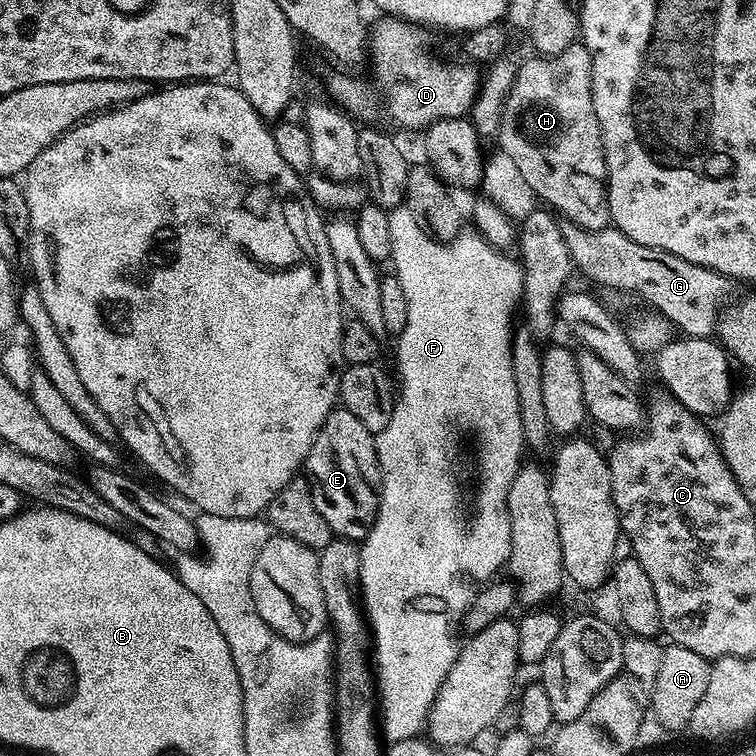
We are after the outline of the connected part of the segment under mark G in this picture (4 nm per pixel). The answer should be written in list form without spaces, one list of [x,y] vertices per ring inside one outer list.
[[[564,222],[560,228],[573,265],[586,279],[645,300],[653,313],[664,317],[673,329],[681,328],[684,336],[708,338],[715,333],[716,321],[729,303],[728,295],[734,287],[729,277],[694,262],[686,262],[686,258],[678,258],[678,254],[654,246],[642,246],[642,242],[626,238],[626,234],[611,226],[586,230]]]

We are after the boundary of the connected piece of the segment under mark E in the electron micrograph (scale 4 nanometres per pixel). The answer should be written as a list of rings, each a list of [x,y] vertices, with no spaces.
[[[344,407],[333,408],[310,446],[303,471],[312,487],[314,504],[332,533],[345,540],[363,541],[376,521],[380,505],[381,470],[374,433]]]

